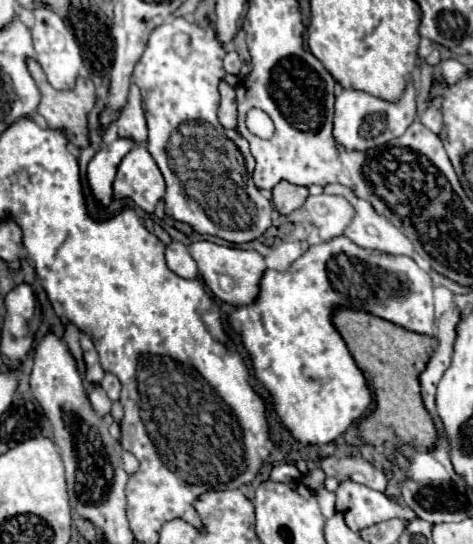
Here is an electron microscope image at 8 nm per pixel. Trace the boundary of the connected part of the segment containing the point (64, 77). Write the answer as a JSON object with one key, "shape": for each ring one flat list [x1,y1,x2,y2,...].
{"shape":[[39,7,39,9,35,9,35,27,31,29,31,35,33,35,35,59,41,65,41,69,45,71,49,83,55,89,73,89,73,83,75,83,79,69,83,65,81,51,75,41,73,29,67,27,63,23,63,19,59,15,55,15,53,11,49,11,47,7]]}

